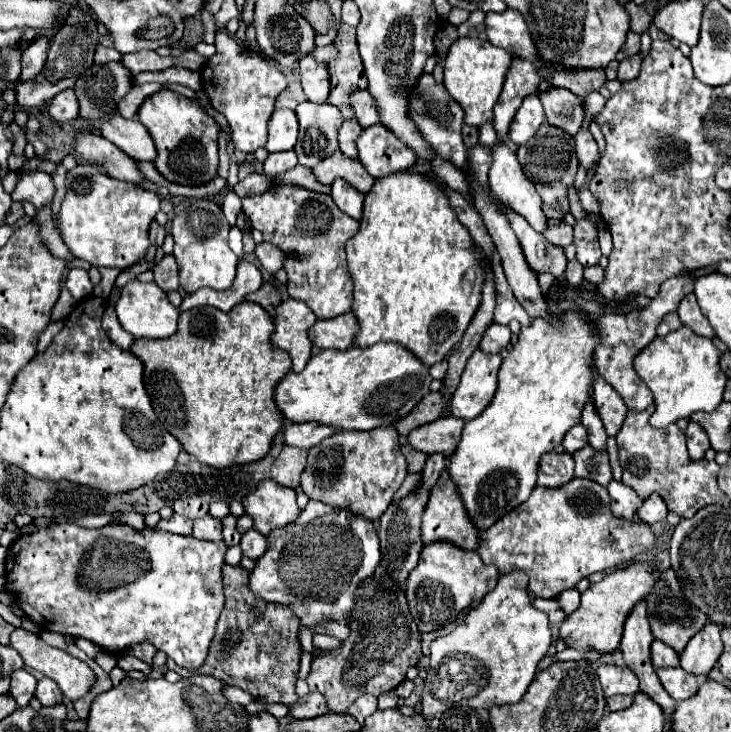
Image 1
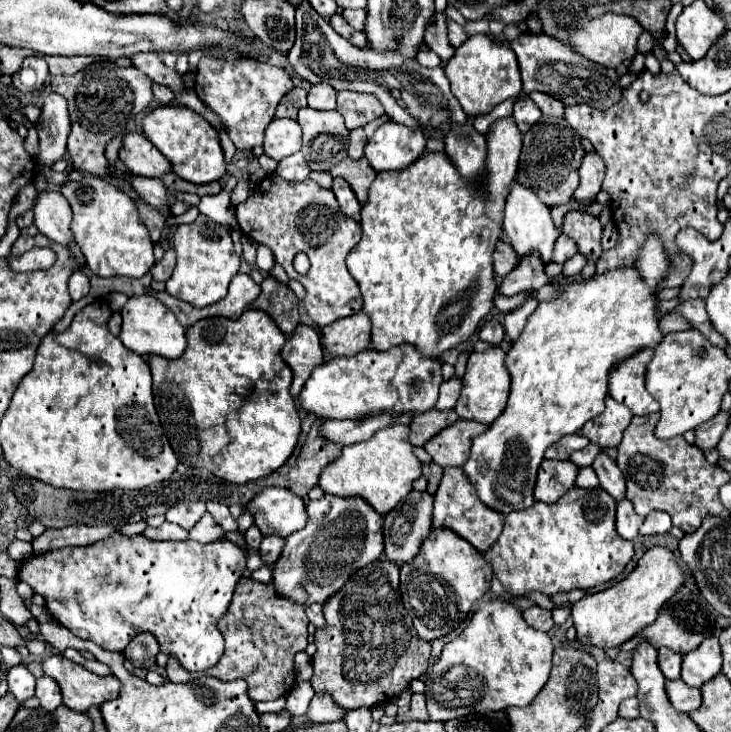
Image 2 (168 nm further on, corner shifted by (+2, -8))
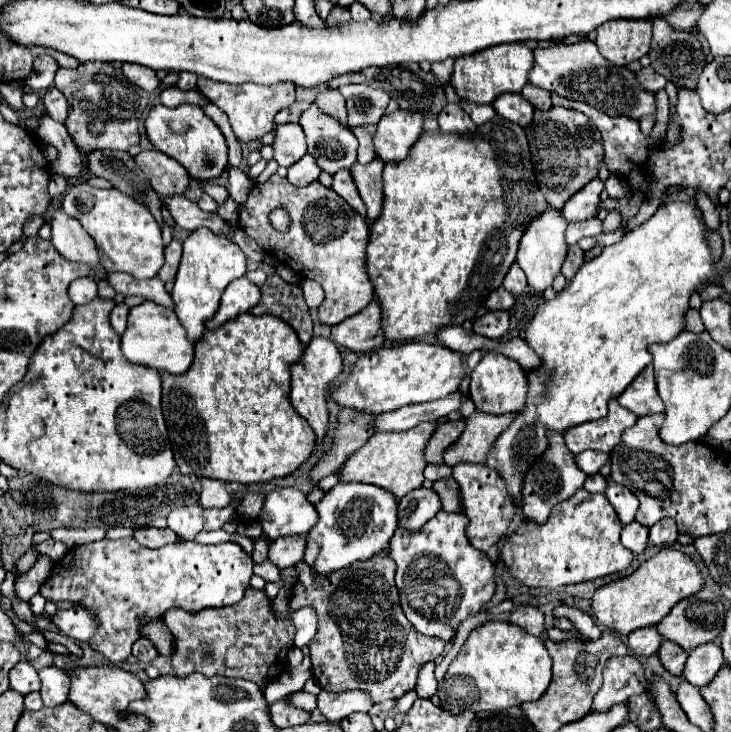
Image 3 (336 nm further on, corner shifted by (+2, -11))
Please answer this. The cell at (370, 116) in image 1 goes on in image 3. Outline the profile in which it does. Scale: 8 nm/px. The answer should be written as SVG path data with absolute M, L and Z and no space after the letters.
M351 84L339 88L347 102L347 126L377 124L385 114L389 104L389 94L381 88L371 88L367 84Z

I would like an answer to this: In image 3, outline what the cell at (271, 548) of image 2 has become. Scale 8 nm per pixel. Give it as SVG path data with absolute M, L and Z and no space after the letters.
M285 536L269 544L269 560L277 568L289 568L301 562L305 548L305 536Z

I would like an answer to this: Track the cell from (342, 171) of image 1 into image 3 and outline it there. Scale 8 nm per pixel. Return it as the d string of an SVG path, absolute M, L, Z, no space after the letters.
M373 160L365 166L361 164L353 164L351 166L351 176L353 182L367 206L367 218L375 220L381 212L381 204L383 204L383 192L381 192L381 172L383 172L383 160Z

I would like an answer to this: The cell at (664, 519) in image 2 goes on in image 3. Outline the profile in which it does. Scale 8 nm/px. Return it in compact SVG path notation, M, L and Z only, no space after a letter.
M659 520L649 528L649 546L663 546L663 544L675 544L677 542L677 528L675 520Z

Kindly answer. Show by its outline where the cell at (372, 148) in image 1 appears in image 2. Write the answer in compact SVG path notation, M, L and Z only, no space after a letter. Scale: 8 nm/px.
M399 123L381 125L365 145L365 157L375 171L399 171L425 151L425 135Z

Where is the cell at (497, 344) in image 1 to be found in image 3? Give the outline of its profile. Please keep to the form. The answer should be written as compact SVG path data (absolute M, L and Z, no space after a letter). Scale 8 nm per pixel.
M505 310L489 312L473 322L473 332L477 332L479 336L485 336L485 338L491 338L491 340L503 338L507 334L507 330L509 330L509 312L505 312Z

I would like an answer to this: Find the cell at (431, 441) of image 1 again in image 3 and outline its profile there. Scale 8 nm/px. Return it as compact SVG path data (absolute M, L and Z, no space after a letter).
M473 412L465 420L463 434L443 452L443 462L447 466L455 466L459 462L473 462L479 464L485 460L495 436L503 432L515 414L511 416L479 416Z

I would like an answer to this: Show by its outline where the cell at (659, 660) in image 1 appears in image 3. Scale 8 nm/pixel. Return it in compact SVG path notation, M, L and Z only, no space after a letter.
M663 640L657 656L659 656L659 660L661 660L661 664L667 672L671 672L673 676L681 676L685 660L687 660L689 654L683 648L679 648L677 644L671 644L669 640Z

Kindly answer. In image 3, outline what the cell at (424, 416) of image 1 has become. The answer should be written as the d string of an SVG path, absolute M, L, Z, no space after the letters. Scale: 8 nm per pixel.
M445 420L437 424L435 432L431 434L427 446L425 446L425 460L431 464L441 464L441 454L447 446L451 446L463 432L465 424L463 420Z

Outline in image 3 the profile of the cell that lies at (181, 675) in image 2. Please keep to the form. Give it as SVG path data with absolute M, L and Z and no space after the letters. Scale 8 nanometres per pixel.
M247 588L243 600L233 608L207 608L197 612L197 616L187 616L179 610L167 612L163 622L175 636L175 650L171 656L175 676L183 678L191 672L199 672L203 676L253 680L265 688L289 668L287 652L293 648L295 626L271 612L271 600L263 590Z

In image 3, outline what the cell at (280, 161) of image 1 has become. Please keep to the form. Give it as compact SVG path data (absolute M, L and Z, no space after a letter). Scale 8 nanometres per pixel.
M305 154L301 160L297 160L289 170L287 170L287 180L293 186L307 186L319 178L321 170L315 164L311 154Z

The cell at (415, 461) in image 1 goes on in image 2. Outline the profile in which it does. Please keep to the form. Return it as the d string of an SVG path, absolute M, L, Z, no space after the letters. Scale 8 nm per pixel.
M427 463L427 465L423 465L423 475L425 475L427 481L429 481L427 491L429 491L431 495L435 495L437 487L439 487L439 481L441 481L441 477L443 477L443 469L441 469L437 463Z

